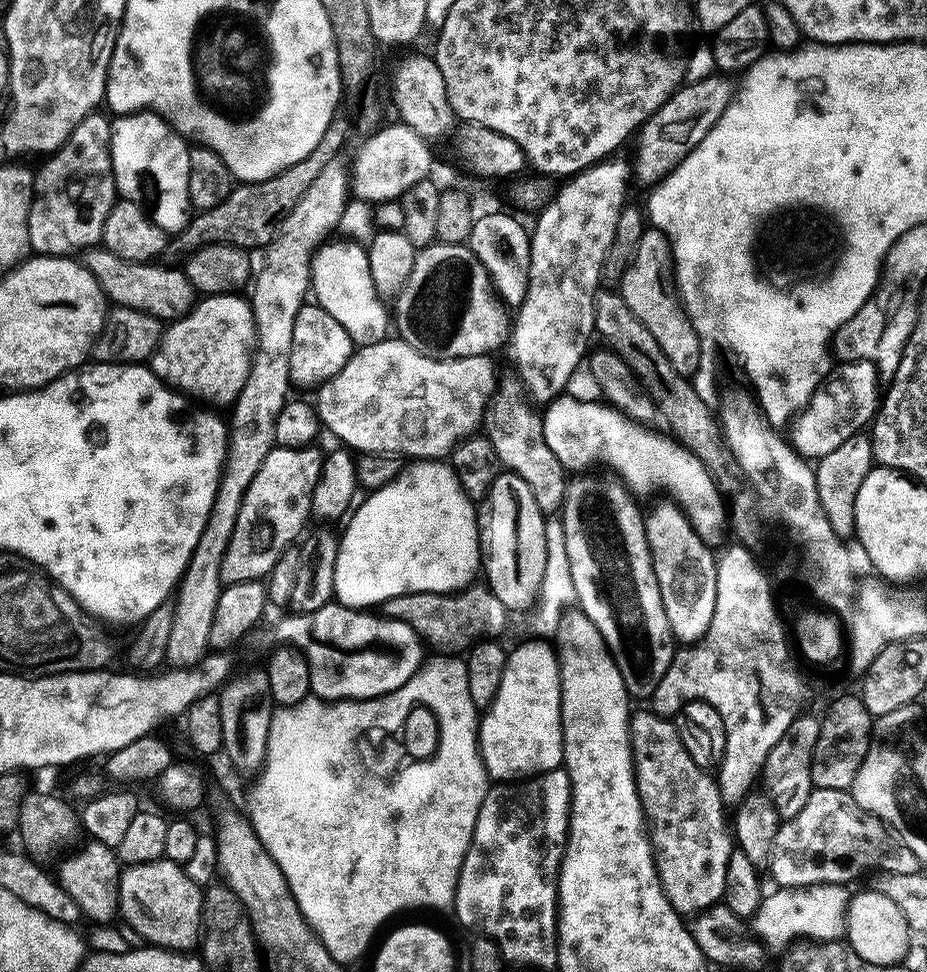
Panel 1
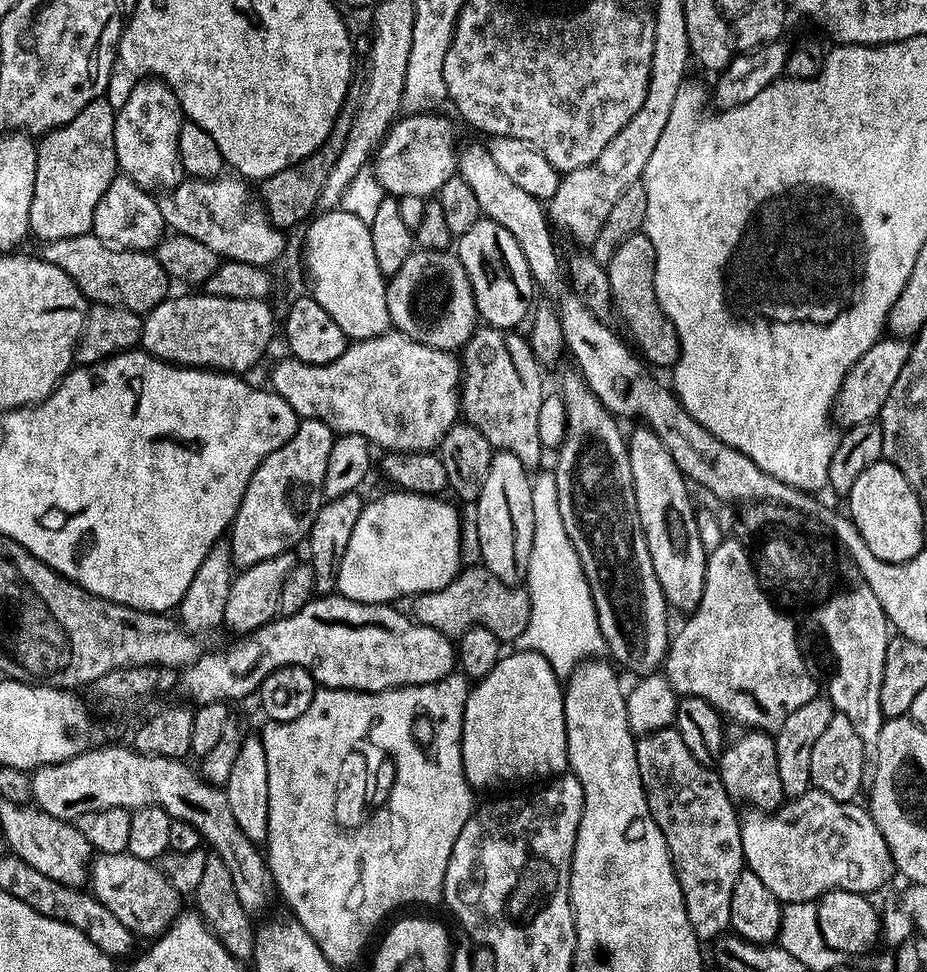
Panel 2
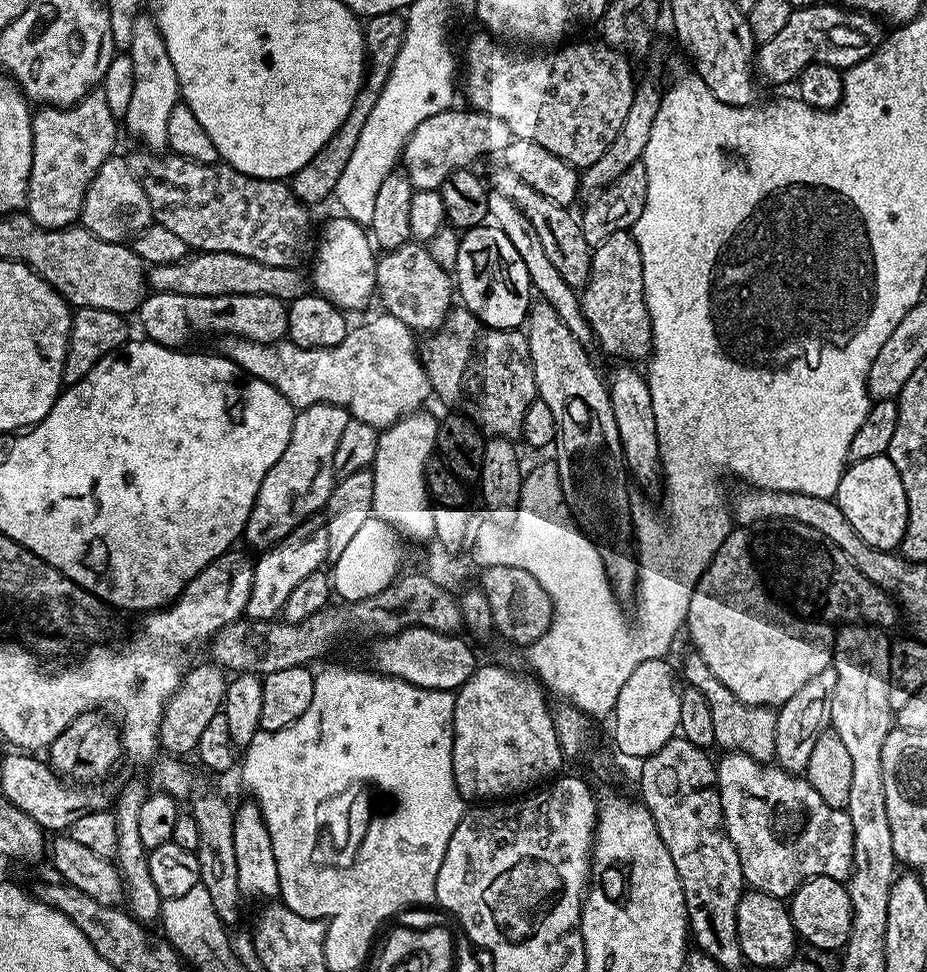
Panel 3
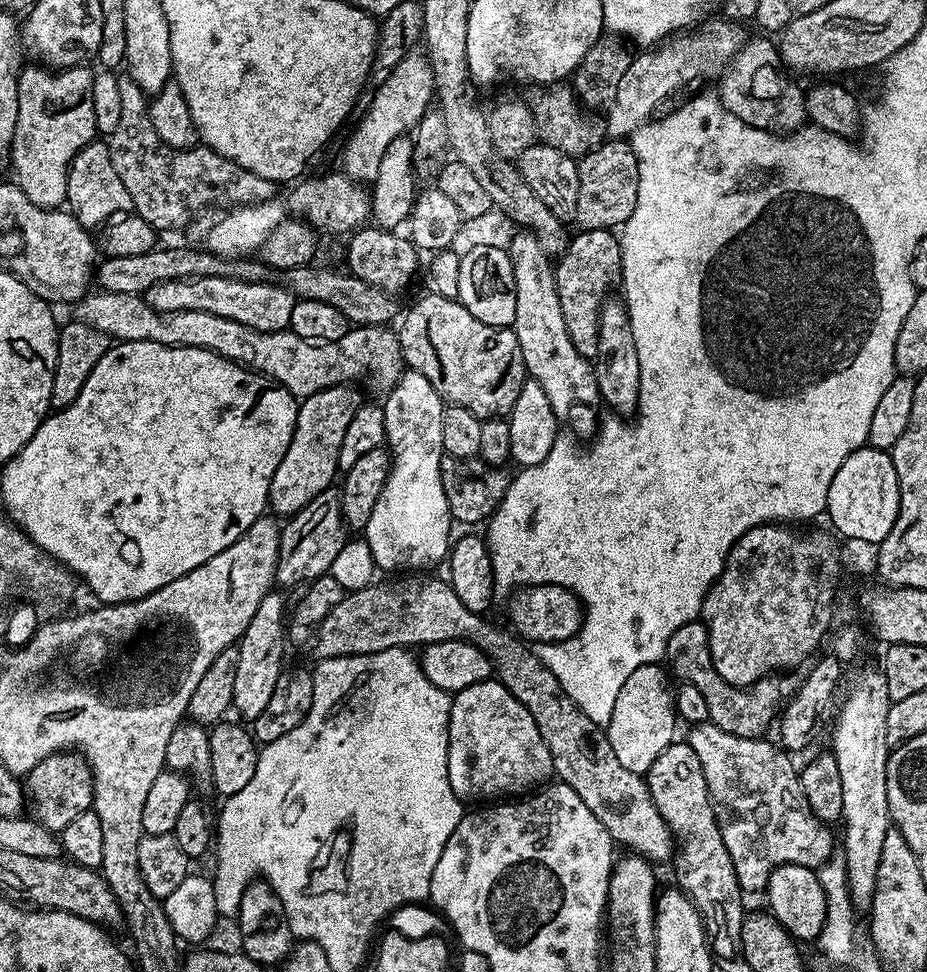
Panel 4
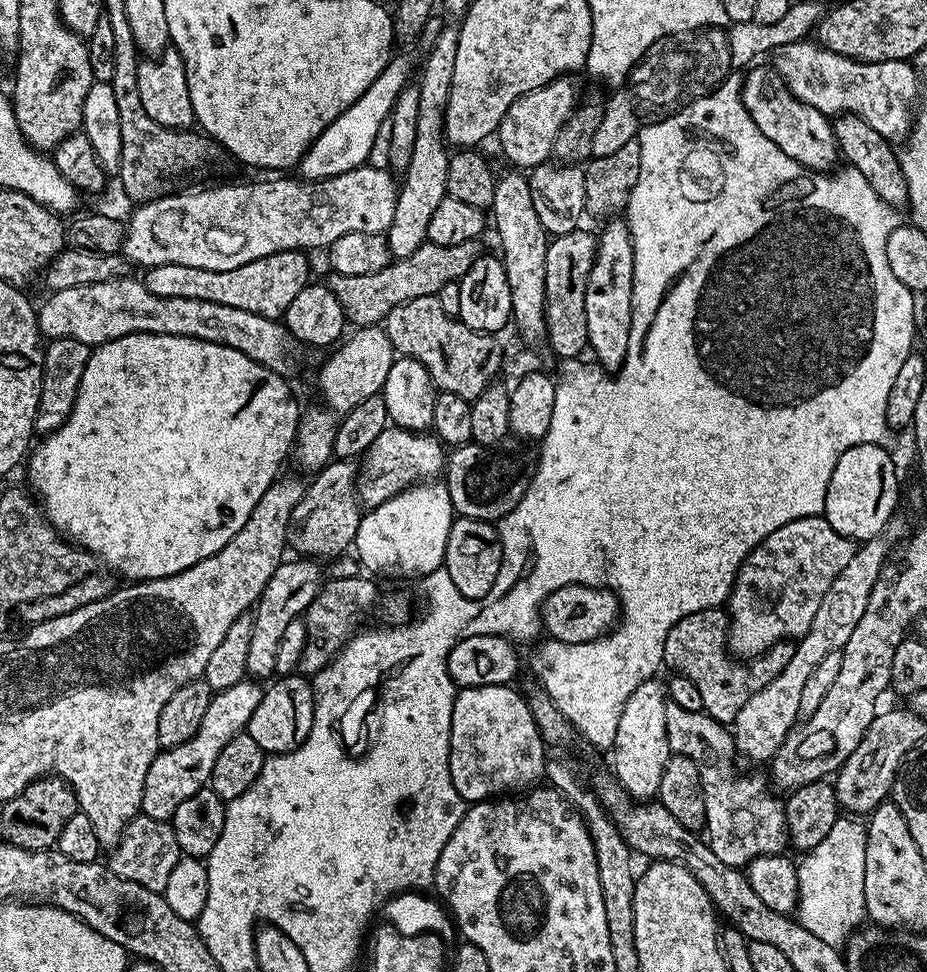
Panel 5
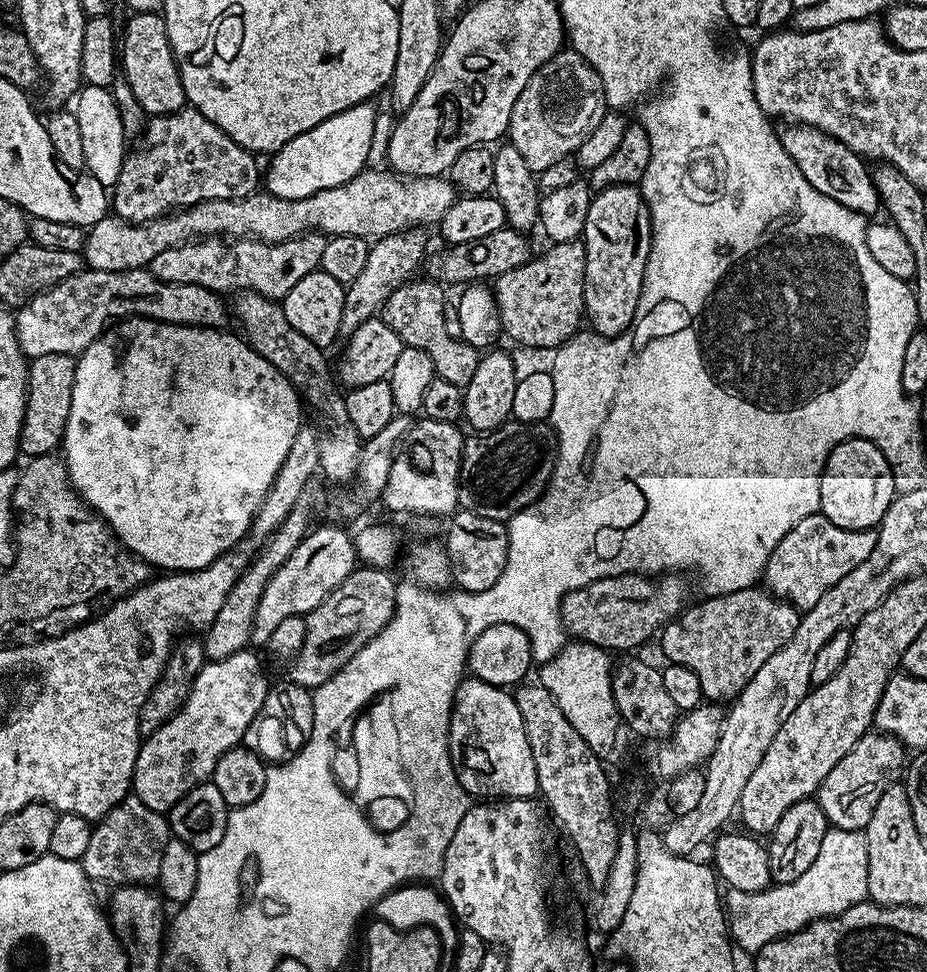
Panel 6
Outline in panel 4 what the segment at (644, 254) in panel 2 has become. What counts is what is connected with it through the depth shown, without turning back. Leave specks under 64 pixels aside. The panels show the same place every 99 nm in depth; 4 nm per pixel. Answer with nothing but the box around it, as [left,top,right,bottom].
[554,228,621,358]

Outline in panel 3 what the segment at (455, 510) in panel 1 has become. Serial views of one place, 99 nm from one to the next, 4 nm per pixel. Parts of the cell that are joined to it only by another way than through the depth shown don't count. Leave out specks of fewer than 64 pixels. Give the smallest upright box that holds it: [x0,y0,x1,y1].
[330,518,404,602]

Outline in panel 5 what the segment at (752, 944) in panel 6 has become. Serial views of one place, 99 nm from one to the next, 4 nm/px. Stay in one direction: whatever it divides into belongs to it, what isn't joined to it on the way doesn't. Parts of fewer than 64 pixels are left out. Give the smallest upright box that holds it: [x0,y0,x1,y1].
[795,815,866,945]

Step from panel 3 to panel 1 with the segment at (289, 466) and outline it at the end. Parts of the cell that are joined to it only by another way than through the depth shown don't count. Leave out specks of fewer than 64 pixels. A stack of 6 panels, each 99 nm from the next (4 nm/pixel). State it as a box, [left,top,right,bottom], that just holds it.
[220,446,322,585]

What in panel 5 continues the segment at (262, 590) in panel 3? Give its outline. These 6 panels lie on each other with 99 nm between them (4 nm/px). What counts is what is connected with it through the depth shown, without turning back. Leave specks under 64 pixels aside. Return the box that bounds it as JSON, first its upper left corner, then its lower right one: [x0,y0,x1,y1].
[290,458,362,558]

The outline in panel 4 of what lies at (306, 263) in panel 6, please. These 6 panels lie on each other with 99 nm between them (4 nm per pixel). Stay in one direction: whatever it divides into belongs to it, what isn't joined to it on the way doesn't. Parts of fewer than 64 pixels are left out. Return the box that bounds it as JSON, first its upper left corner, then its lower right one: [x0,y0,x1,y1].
[142,276,297,332]

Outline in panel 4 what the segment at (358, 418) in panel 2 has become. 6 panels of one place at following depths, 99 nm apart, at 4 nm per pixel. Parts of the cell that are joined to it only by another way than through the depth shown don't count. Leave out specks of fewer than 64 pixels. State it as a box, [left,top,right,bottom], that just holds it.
[75,290,402,398]

